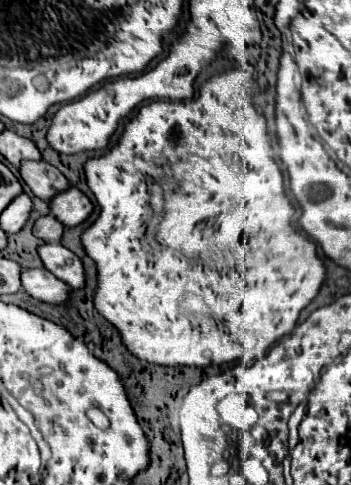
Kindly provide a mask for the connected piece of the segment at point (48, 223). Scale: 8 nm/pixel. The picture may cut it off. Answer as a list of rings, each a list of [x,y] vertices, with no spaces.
[[[52,214],[38,218],[32,228],[32,234],[44,242],[60,242],[62,232],[64,232],[64,226]]]

